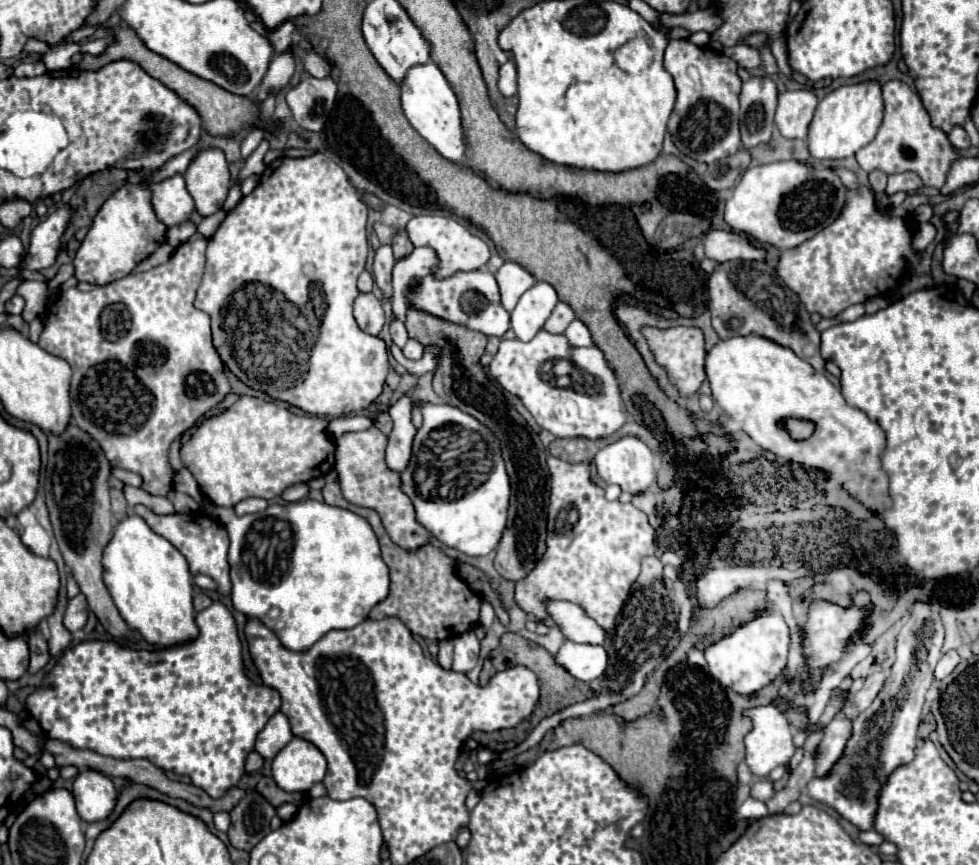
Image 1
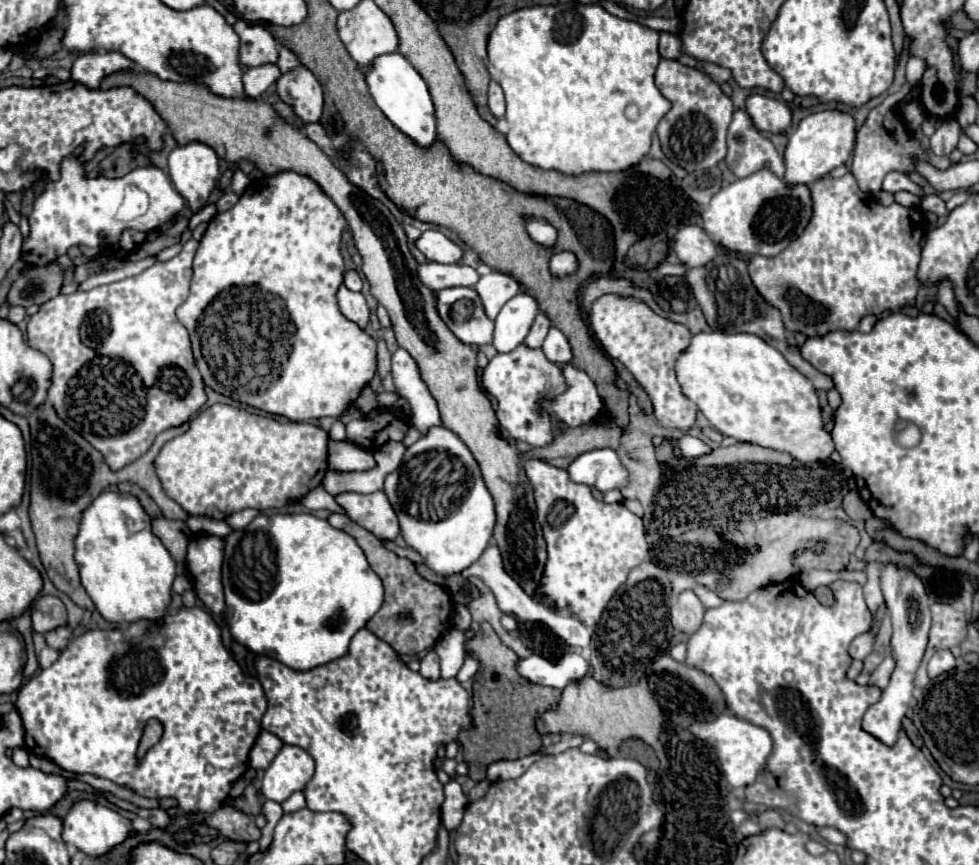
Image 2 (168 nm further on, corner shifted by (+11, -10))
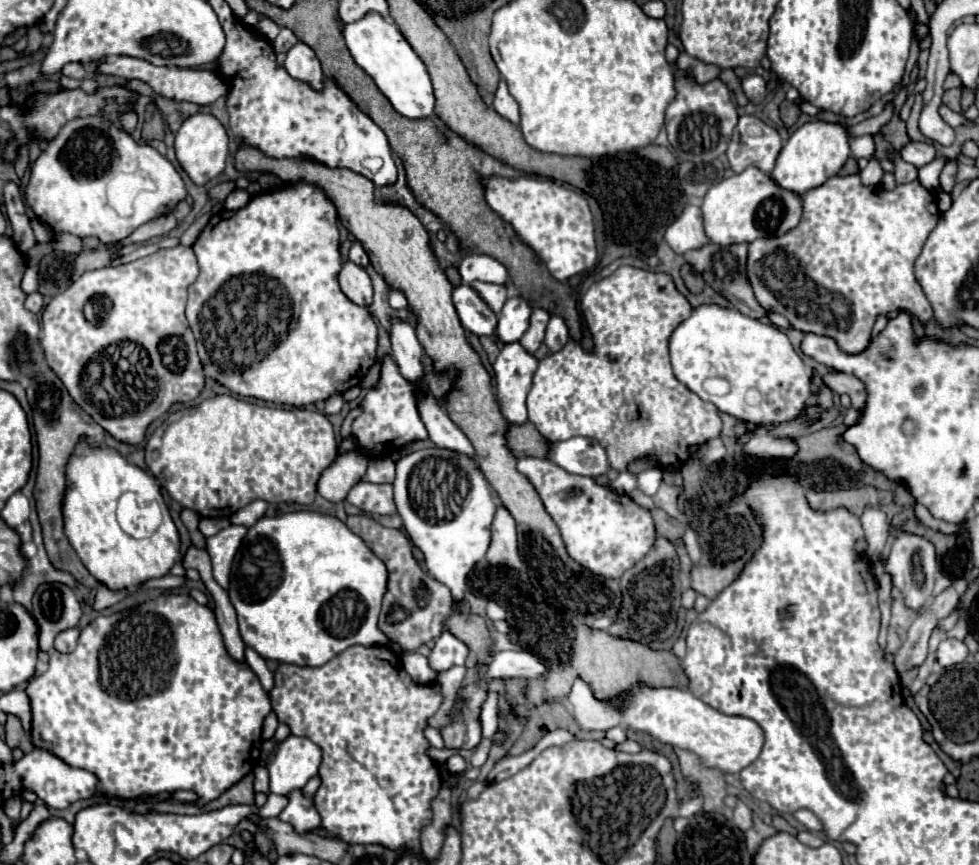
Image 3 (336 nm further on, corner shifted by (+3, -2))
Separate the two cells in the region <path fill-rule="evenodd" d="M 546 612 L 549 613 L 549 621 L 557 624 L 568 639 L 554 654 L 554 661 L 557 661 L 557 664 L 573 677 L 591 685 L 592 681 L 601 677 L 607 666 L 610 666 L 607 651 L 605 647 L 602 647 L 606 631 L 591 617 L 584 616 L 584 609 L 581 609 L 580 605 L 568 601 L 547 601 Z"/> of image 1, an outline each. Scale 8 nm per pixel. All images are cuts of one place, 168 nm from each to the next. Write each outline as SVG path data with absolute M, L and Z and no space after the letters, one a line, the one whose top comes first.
M547 601L549 621L557 624L567 639L585 645L602 645L606 631L591 617L584 616L584 609L568 601Z
M570 640L554 654L554 661L580 681L592 684L610 666L609 656L602 645L585 645Z

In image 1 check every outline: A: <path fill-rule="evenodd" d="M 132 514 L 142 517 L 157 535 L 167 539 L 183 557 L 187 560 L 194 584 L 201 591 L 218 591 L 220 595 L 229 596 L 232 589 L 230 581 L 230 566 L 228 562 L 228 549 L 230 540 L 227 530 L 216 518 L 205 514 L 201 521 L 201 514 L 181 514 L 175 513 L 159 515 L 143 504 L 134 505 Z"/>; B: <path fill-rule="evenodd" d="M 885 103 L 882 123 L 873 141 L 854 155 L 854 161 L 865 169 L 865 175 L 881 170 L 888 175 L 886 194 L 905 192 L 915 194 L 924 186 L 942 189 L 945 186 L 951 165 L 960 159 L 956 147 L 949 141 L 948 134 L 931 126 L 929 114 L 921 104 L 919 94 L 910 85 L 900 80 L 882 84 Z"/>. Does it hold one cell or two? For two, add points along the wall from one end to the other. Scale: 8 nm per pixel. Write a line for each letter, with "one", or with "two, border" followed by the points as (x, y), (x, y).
A: two, border (193, 578), (197, 574), (206, 574), (216, 583), (217, 590)
B: two, border (888, 176), (910, 170), (922, 180), (924, 185)

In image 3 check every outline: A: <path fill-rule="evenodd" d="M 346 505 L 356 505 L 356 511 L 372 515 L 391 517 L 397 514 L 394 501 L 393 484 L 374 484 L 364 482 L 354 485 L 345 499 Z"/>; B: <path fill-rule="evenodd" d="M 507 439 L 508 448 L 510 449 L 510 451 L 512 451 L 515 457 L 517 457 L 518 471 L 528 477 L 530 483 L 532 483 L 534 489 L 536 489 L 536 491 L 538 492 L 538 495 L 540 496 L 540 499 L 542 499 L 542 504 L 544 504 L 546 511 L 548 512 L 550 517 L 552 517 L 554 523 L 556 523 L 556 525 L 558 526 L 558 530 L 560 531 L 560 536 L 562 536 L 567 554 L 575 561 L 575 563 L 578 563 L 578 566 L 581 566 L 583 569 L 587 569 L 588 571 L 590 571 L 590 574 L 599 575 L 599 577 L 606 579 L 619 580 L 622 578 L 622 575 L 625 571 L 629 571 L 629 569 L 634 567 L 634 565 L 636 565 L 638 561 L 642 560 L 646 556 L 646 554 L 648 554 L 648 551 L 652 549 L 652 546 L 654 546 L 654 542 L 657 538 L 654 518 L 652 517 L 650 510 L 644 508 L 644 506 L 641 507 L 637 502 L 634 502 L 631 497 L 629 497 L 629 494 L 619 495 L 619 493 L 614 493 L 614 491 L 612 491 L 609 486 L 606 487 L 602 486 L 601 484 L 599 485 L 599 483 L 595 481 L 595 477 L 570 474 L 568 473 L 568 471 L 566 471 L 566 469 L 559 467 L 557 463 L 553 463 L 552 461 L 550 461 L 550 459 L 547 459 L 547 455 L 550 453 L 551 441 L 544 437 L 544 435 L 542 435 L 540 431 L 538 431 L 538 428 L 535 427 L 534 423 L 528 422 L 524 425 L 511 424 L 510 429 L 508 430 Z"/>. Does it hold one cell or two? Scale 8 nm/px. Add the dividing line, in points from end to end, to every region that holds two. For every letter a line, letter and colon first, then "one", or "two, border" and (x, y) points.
A: one
B: two, border (546, 458), (523, 456), (517, 459)

